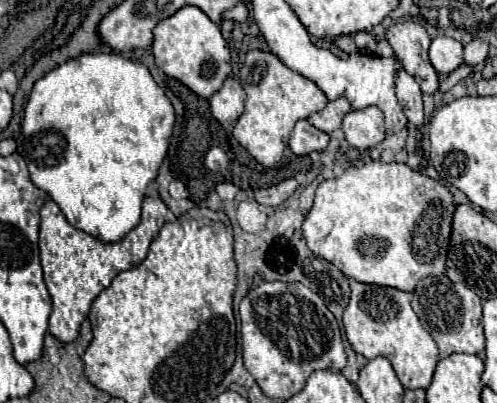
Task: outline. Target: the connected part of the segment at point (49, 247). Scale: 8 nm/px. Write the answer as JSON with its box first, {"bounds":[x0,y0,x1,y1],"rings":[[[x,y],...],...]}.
{"bounds":[39,197,167,343],"rings":[[[145,197],[141,221],[117,243],[103,243],[85,231],[75,229],[67,223],[61,209],[47,201],[41,207],[41,229],[39,229],[39,251],[41,267],[47,291],[53,301],[53,311],[49,317],[49,333],[63,343],[73,341],[79,335],[79,325],[89,313],[93,299],[111,285],[117,273],[139,265],[147,257],[149,243],[157,237],[165,223],[167,205],[159,197]]]}

